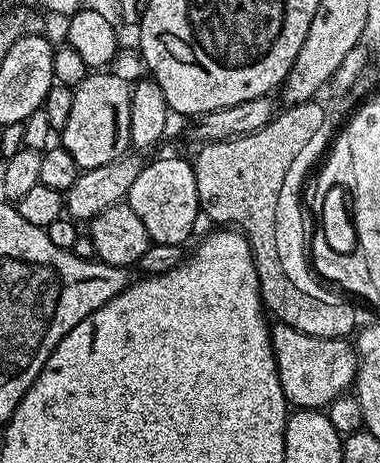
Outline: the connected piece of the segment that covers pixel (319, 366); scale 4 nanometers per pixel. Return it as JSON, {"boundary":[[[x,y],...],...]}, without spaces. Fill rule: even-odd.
{"boundary":[[[275,325],[270,331],[280,388],[291,407],[322,410],[355,385],[358,377],[358,352],[353,341],[345,338],[308,336],[291,326]]]}

